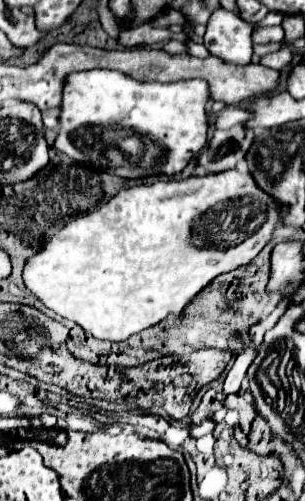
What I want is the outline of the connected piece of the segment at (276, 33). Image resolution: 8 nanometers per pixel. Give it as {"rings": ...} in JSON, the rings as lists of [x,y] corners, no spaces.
{"rings":[[[281,25],[277,27],[257,27],[253,31],[253,41],[255,43],[277,43],[285,39],[285,31]]]}

